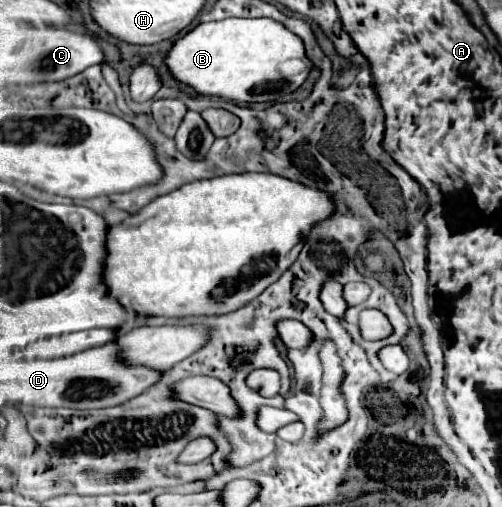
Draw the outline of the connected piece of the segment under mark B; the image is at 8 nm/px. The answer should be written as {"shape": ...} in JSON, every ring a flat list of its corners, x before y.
{"shape":[[228,18,228,20,220,20,220,22,204,22,204,24,198,24,192,32,188,32,184,38,180,38,172,50,168,52,166,56,166,64,170,68,170,72,174,74,174,78,178,78,180,82,192,86,196,92,200,94,206,94,206,96,218,96,218,98,226,98,226,100,232,100,232,102,276,102,280,100,282,96,286,94,292,94,296,92,310,76,310,70,312,70,312,60,306,56,306,48,304,48,304,42,300,36,296,36,294,32,290,32,282,22,278,20,272,20,272,18]]}

